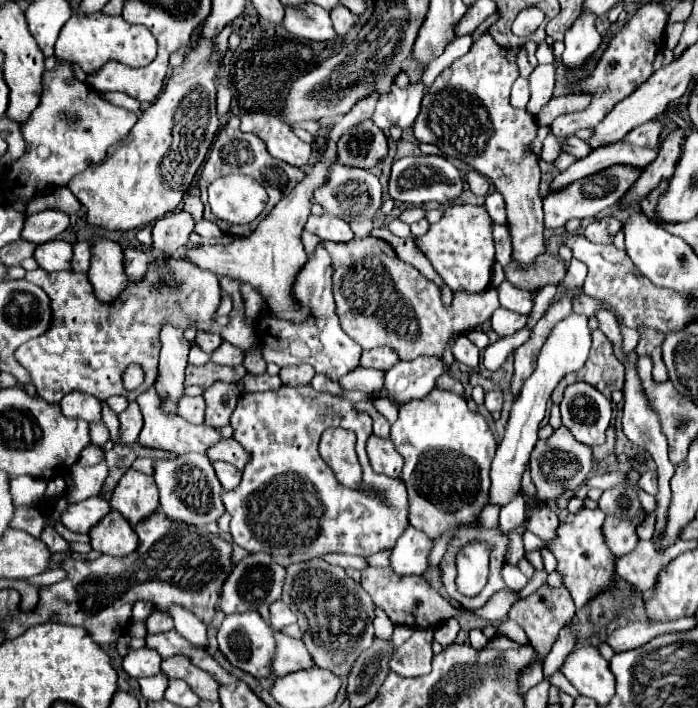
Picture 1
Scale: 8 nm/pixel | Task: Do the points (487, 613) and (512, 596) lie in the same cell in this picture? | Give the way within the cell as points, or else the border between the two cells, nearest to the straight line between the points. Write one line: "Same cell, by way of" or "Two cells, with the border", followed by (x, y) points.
Same cell, by way of (499, 606)

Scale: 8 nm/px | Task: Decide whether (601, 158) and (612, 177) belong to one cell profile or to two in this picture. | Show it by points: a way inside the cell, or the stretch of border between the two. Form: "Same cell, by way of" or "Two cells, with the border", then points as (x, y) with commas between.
Two cells, with the border (557, 191), (564, 189), (571, 182), (588, 175), (596, 175), (598, 171), (603, 171), (608, 169), (608, 167), (624, 164), (625, 166), (642, 169)

